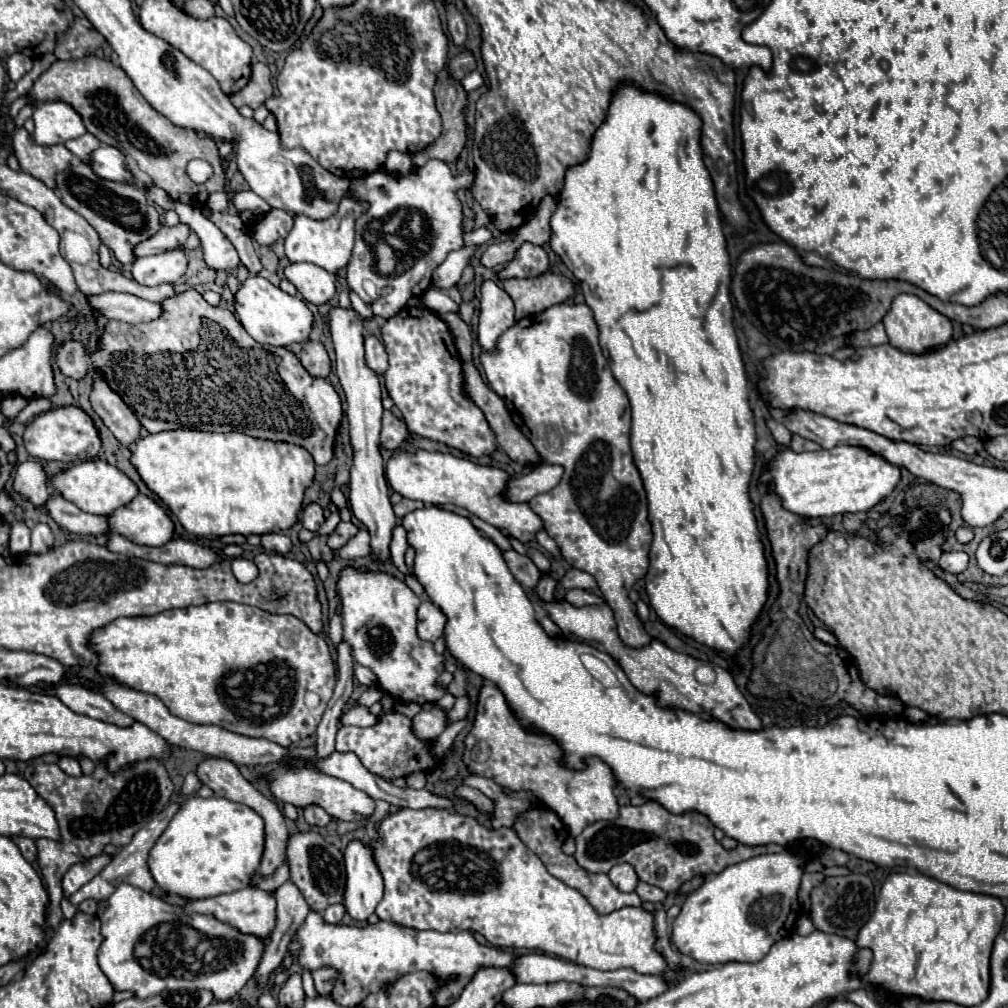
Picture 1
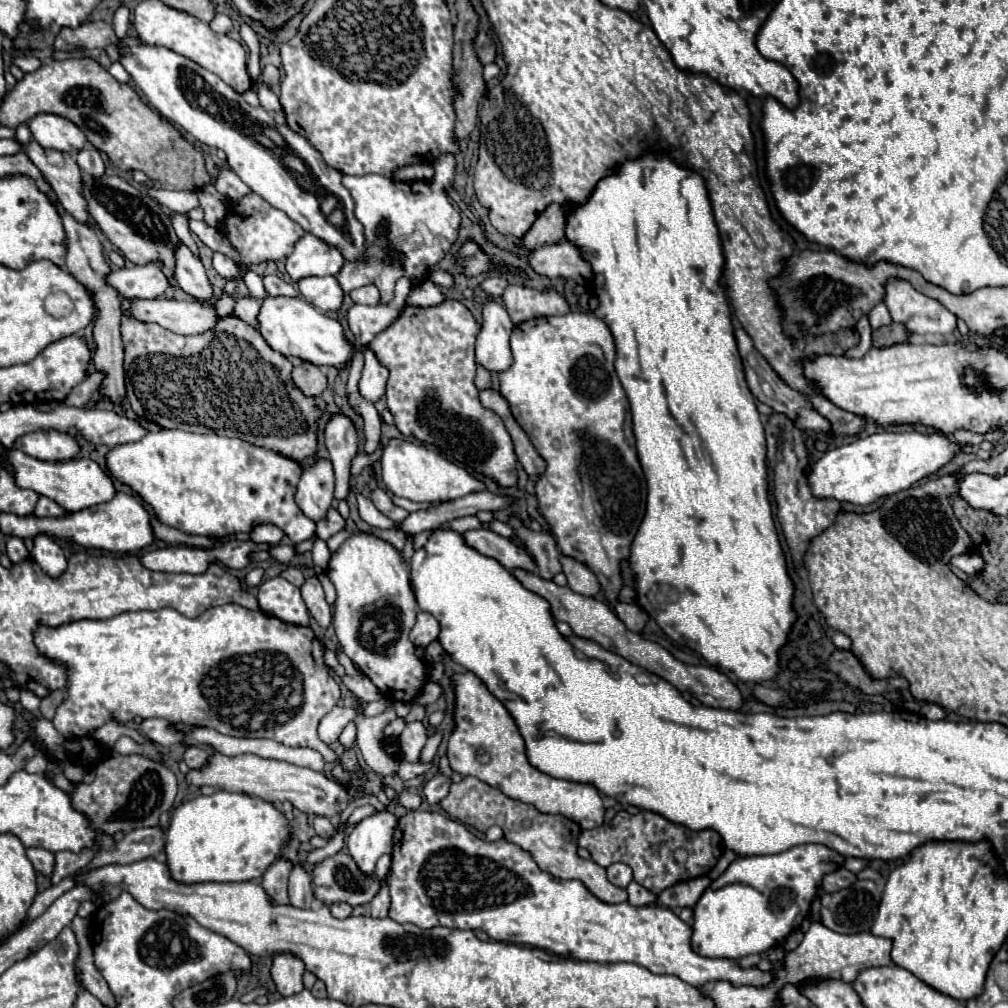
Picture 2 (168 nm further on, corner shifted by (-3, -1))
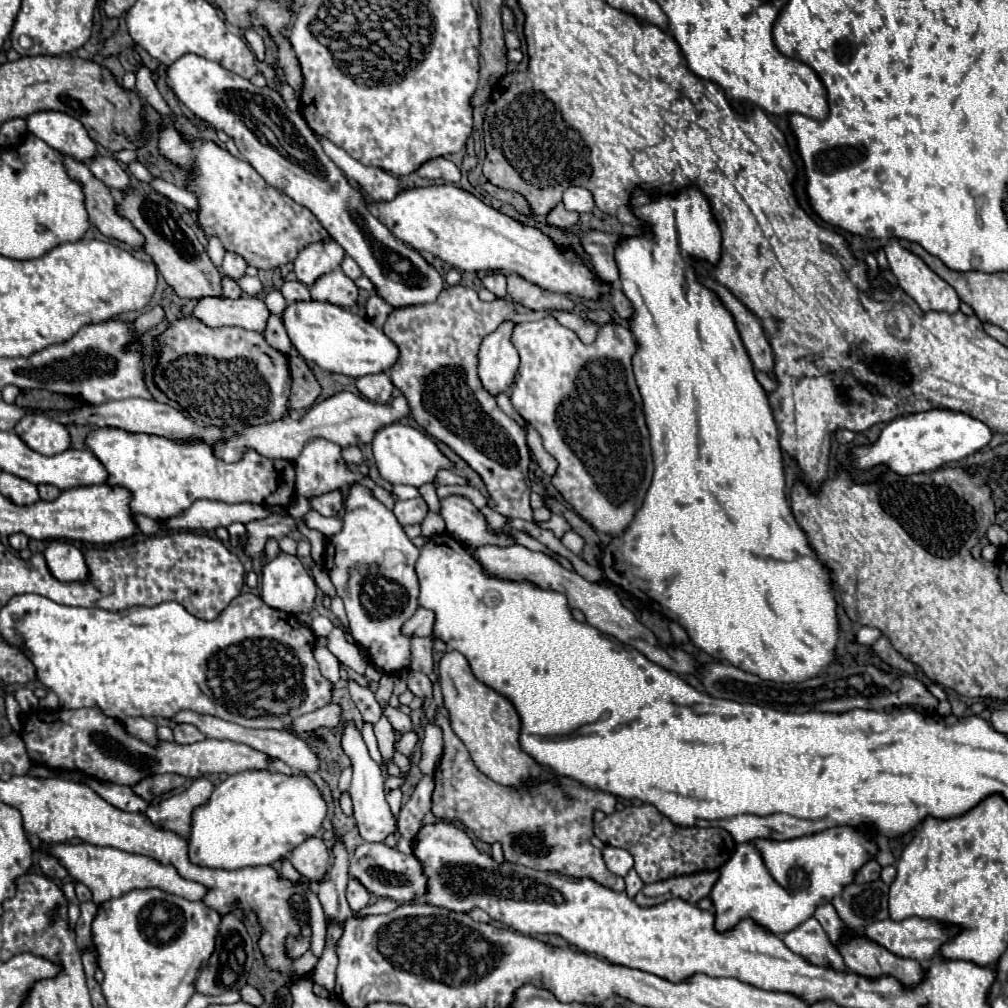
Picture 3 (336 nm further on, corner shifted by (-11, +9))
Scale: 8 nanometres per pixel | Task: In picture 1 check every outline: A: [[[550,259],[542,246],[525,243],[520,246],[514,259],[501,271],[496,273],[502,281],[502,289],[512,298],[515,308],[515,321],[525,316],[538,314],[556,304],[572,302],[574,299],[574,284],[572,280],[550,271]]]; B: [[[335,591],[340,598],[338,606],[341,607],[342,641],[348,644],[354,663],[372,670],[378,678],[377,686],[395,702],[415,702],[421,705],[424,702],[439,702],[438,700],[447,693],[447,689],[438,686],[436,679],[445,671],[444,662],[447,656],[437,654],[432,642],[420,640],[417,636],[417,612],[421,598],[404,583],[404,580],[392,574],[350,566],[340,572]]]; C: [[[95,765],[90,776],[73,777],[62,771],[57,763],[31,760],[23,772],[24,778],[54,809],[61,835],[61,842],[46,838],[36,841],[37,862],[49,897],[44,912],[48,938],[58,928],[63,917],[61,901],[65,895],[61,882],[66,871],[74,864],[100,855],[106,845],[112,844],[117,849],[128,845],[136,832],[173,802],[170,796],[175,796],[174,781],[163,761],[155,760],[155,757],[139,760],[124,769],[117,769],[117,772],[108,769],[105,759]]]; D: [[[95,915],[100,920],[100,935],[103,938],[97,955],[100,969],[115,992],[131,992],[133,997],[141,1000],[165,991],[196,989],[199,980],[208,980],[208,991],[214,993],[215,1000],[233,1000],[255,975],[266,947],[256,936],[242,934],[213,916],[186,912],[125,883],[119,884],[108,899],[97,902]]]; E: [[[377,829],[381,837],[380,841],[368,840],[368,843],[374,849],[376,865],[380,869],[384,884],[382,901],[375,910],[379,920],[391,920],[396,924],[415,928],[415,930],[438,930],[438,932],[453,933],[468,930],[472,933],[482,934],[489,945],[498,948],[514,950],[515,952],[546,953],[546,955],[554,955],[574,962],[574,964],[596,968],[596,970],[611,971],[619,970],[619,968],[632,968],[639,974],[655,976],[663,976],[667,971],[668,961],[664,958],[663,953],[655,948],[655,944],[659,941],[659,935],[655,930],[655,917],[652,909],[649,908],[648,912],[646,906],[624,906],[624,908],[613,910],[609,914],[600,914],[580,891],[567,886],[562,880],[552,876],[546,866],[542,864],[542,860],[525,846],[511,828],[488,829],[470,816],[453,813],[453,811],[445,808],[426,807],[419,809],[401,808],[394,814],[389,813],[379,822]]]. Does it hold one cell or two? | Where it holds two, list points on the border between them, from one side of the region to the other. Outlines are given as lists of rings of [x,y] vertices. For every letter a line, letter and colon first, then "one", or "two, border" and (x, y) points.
A: two, border (549, 270), (533, 277), (512, 277), (502, 281)
B: one
C: one
D: one
E: one

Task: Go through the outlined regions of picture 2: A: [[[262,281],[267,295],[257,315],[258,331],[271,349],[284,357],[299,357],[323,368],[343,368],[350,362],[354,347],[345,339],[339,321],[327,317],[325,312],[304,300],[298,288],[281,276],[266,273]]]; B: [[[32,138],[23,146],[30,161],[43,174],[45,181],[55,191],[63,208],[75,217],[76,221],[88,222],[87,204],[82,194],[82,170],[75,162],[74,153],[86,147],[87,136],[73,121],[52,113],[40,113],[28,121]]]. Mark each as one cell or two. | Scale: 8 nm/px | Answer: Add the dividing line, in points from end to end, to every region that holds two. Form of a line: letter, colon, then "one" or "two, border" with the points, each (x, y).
A: two, border (267, 294), (273, 296), (299, 296)
B: two, border (32, 138), (46, 149), (56, 149), (72, 155)

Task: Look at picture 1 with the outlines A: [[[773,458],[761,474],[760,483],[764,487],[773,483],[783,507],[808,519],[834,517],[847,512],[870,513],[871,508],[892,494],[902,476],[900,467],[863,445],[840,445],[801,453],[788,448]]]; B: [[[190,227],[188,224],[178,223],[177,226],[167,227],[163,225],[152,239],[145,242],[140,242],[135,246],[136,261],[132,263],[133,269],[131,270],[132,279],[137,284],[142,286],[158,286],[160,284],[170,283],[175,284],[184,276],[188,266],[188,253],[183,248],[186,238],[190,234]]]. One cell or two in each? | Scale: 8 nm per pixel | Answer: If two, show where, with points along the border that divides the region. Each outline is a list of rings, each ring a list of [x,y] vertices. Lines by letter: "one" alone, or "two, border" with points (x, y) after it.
A: one
B: two, border (182, 247), (159, 253), (137, 257)

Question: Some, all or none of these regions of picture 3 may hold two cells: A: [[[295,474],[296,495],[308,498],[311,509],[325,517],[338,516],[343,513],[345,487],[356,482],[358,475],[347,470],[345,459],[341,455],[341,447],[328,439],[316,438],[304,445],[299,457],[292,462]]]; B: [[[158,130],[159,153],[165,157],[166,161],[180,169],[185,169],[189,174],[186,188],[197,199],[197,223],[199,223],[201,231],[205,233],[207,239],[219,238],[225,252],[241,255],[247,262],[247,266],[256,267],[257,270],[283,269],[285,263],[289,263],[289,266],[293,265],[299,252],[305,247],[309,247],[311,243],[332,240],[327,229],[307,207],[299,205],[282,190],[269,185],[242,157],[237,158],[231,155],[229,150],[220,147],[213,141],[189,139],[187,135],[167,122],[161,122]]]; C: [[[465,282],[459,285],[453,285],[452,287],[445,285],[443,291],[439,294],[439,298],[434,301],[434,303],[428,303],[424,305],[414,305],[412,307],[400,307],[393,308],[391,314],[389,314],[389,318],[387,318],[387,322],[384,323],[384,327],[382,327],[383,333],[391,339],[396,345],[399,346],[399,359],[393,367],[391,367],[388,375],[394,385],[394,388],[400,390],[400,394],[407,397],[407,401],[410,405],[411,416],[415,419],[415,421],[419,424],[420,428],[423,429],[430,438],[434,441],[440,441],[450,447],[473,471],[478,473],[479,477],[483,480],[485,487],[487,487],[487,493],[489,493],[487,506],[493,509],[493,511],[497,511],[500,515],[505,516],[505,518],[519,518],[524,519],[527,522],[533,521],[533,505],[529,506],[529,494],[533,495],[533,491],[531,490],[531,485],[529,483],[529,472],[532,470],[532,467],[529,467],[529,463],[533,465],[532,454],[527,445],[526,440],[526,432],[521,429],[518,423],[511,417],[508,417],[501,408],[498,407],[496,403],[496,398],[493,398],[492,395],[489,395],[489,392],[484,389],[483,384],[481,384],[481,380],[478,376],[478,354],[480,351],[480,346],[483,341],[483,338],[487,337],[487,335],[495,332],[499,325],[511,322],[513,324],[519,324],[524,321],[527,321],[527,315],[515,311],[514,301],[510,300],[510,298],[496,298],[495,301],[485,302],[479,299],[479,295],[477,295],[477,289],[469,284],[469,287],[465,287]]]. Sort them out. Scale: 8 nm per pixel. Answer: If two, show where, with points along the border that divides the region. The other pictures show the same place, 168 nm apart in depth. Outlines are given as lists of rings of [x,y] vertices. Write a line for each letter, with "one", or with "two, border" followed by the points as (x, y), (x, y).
A: two, border (342, 490), (328, 490), (325, 493), (308, 498)
B: one
C: one

